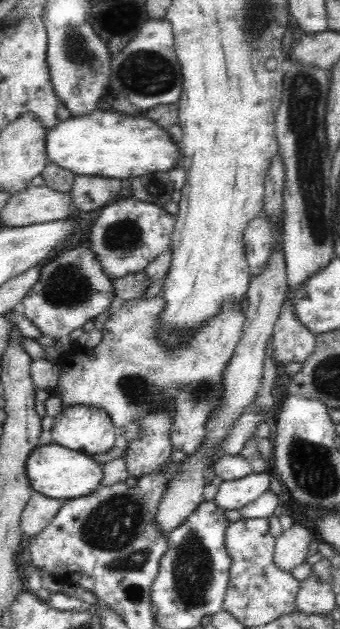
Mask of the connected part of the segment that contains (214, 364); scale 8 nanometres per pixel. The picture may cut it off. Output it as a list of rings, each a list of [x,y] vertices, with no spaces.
[[[162,293],[148,297],[134,298],[117,302],[113,311],[104,320],[101,342],[82,353],[70,355],[66,369],[64,355],[60,355],[58,365],[61,368],[59,383],[53,390],[54,395],[61,399],[66,406],[93,406],[108,413],[113,422],[117,438],[124,443],[140,440],[142,435],[141,420],[161,410],[172,412],[171,443],[173,450],[184,452],[186,457],[193,455],[207,437],[206,428],[211,414],[218,410],[223,403],[224,383],[223,374],[228,359],[234,353],[242,335],[246,316],[238,302],[224,302],[203,326],[189,331],[189,336],[181,344],[166,344],[160,338],[158,319],[164,313],[164,296]]]

